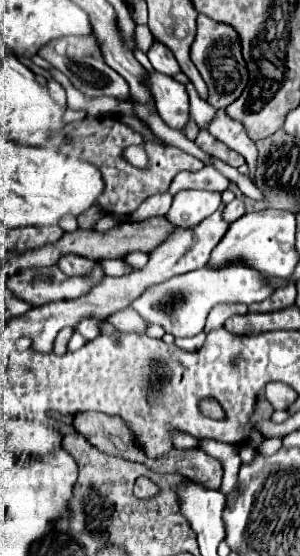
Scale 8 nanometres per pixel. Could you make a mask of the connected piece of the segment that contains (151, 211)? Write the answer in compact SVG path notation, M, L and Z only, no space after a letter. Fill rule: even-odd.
M168 192L164 194L154 194L150 198L146 198L132 214L128 214L128 220L146 220L150 216L158 216L158 214L166 214L168 208L172 204L172 196Z

